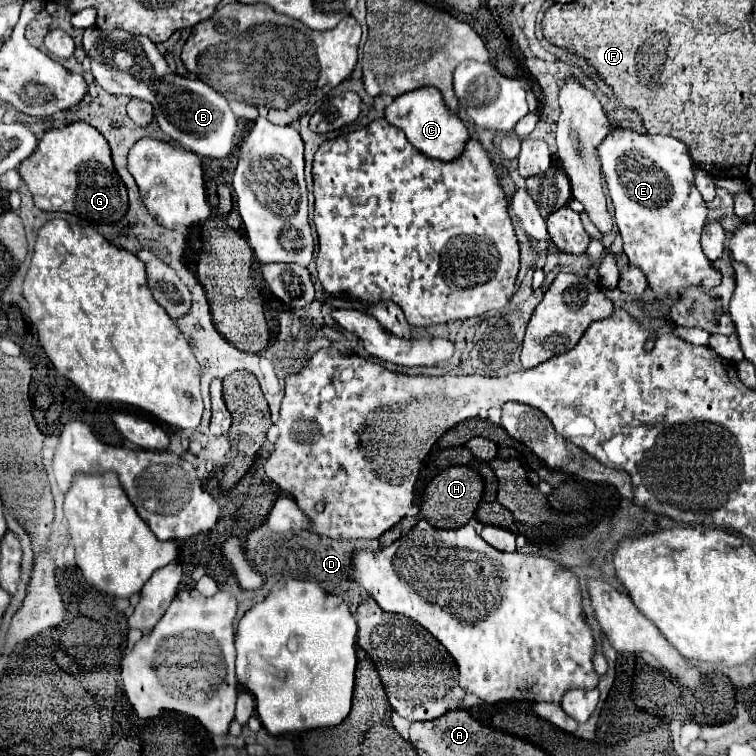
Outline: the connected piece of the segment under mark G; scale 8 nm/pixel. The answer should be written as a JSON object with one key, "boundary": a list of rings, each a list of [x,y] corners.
{"boundary":[[[74,122],[62,130],[58,130],[58,128],[48,130],[40,138],[36,152],[20,164],[20,174],[22,174],[28,190],[34,196],[36,208],[40,208],[40,210],[68,212],[68,214],[74,214],[78,218],[88,220],[92,226],[116,224],[128,212],[128,192],[126,192],[126,186],[120,180],[118,172],[114,170],[110,146],[108,146],[106,138],[86,122]]]}

